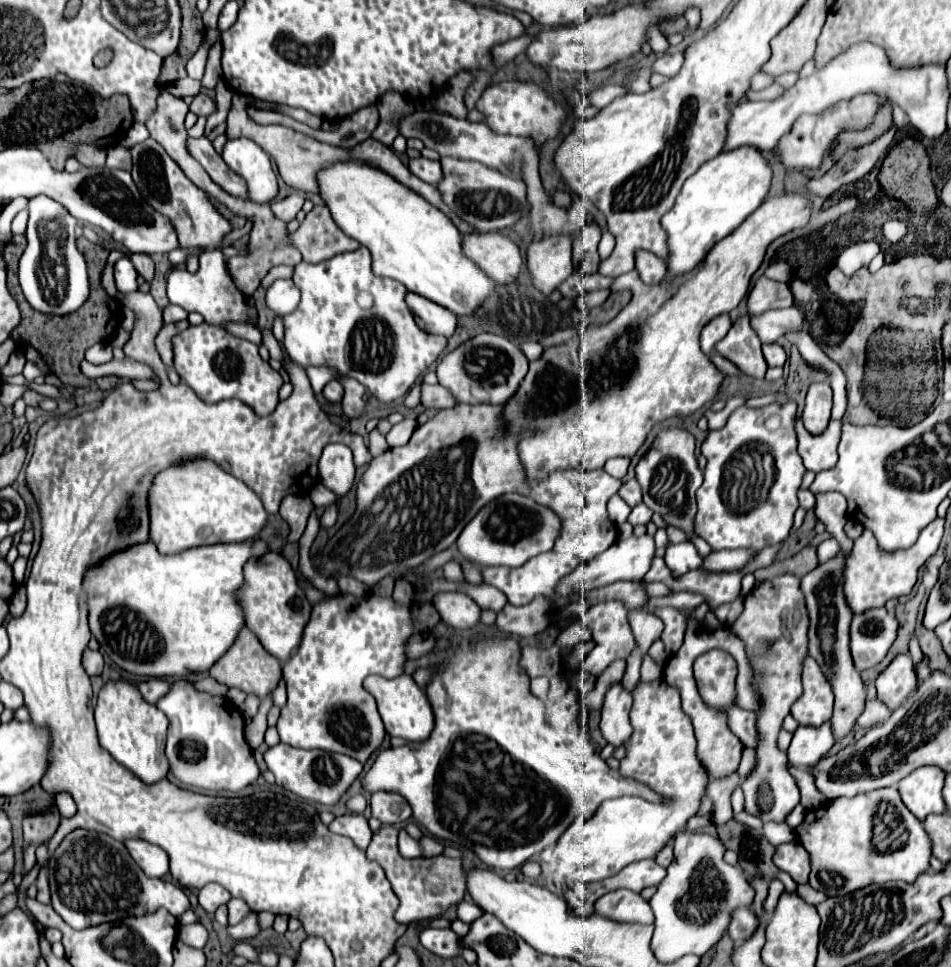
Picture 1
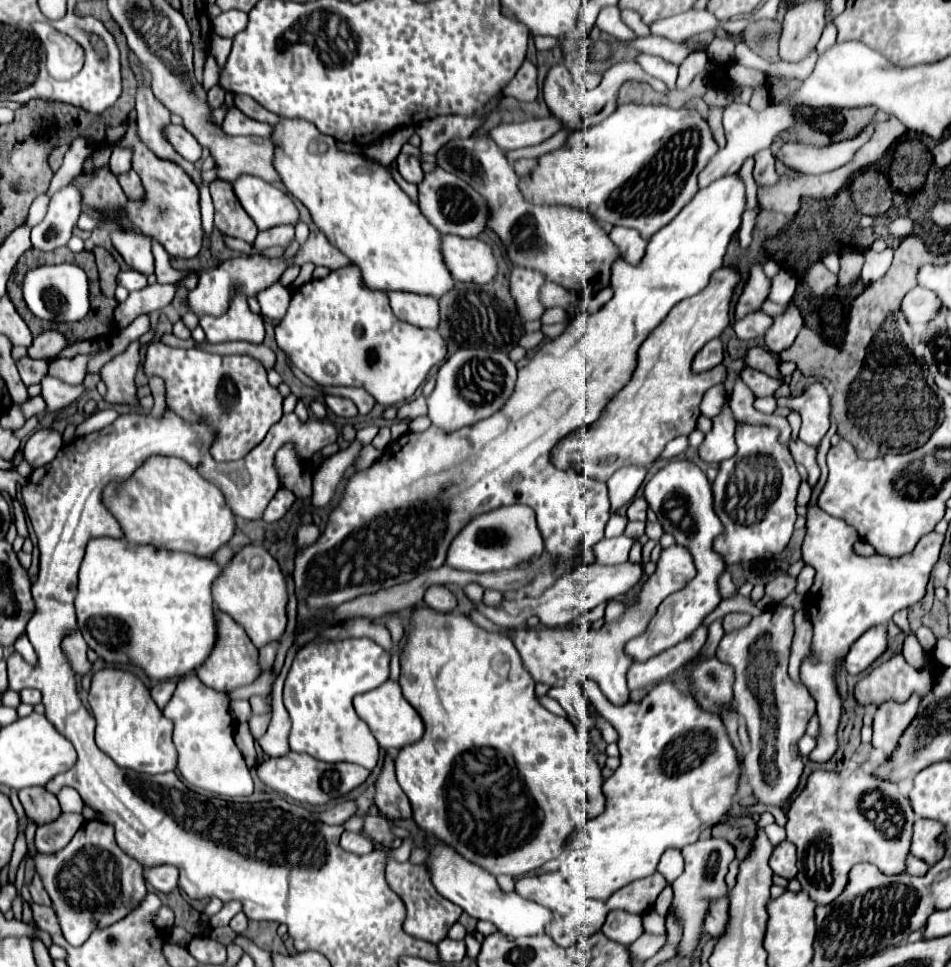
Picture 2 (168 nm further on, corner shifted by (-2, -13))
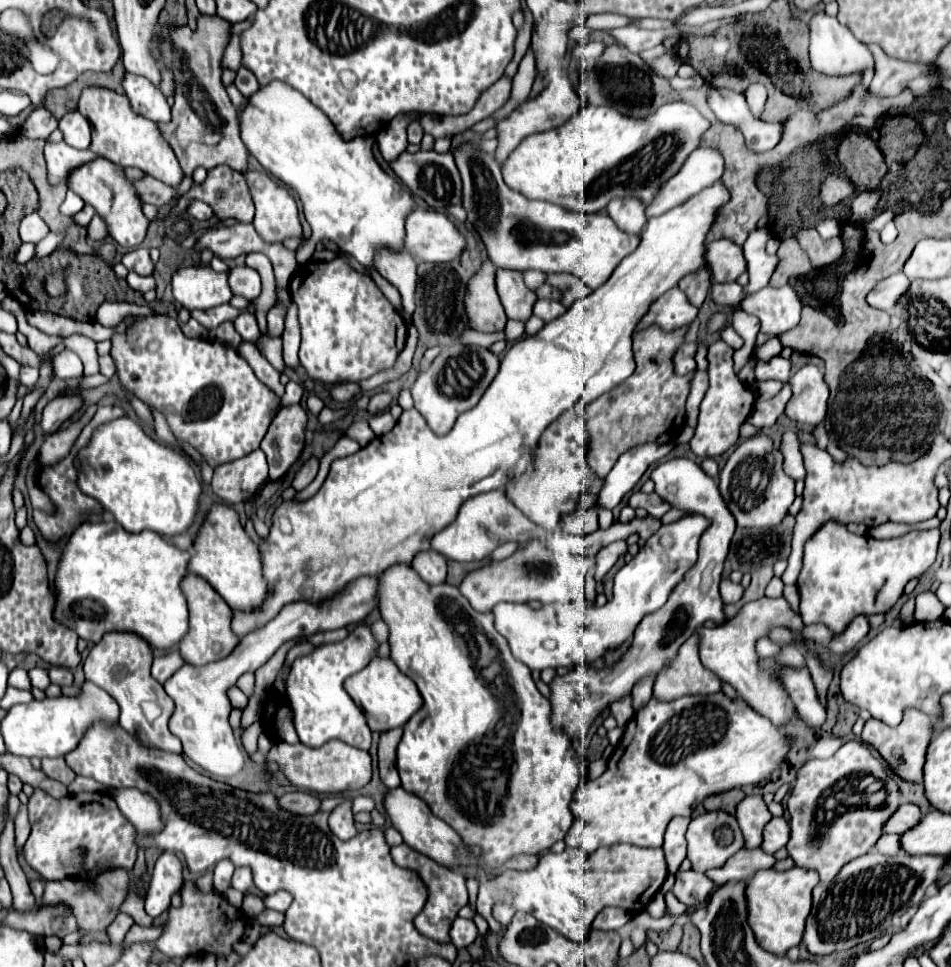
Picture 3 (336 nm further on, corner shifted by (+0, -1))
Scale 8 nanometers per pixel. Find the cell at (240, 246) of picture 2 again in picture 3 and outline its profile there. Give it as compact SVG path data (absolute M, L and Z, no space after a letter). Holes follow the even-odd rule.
M192 201L187 212L199 221L209 220L214 216L211 207L201 201Z

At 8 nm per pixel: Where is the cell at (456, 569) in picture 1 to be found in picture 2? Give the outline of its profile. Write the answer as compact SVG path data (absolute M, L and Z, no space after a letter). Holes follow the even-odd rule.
M673 545L669 549L661 551L661 557L657 561L657 569L653 575L647 577L647 581L641 585L641 589L635 593L633 601L627 605L625 613L617 617L613 623L605 623L601 629L591 629L591 627L565 627L565 629L529 629L529 627L519 627L519 629L505 629L499 625L493 625L487 617L477 613L475 609L471 611L471 619L493 633L507 635L515 649L521 655L523 667L529 671L535 683L545 683L549 687L555 685L569 685L569 683L583 683L585 679L593 679L603 695L613 701L615 705L621 705L629 701L629 687L627 687L627 671L635 663L631 655L625 653L627 641L639 637L641 633L647 631L655 609L659 603L669 597L675 591L681 591L693 577L695 577L695 565L693 557L687 547Z

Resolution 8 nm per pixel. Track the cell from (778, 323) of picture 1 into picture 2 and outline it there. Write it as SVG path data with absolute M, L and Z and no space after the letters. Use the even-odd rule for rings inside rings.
M751 311L741 319L735 319L733 331L739 339L757 339L765 335L765 329L769 329L771 317L765 315L763 311Z

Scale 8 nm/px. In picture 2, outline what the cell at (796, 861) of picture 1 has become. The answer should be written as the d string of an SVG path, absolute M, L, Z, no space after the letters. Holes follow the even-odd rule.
M781 841L771 855L771 869L773 873L785 877L785 879L793 879L797 875L797 855L795 855L795 845L791 841Z

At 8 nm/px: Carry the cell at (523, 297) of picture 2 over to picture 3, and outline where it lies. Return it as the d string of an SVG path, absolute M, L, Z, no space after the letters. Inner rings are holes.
M497 269L495 283L507 317L527 321L531 317L537 295L523 283L523 273L511 269Z

